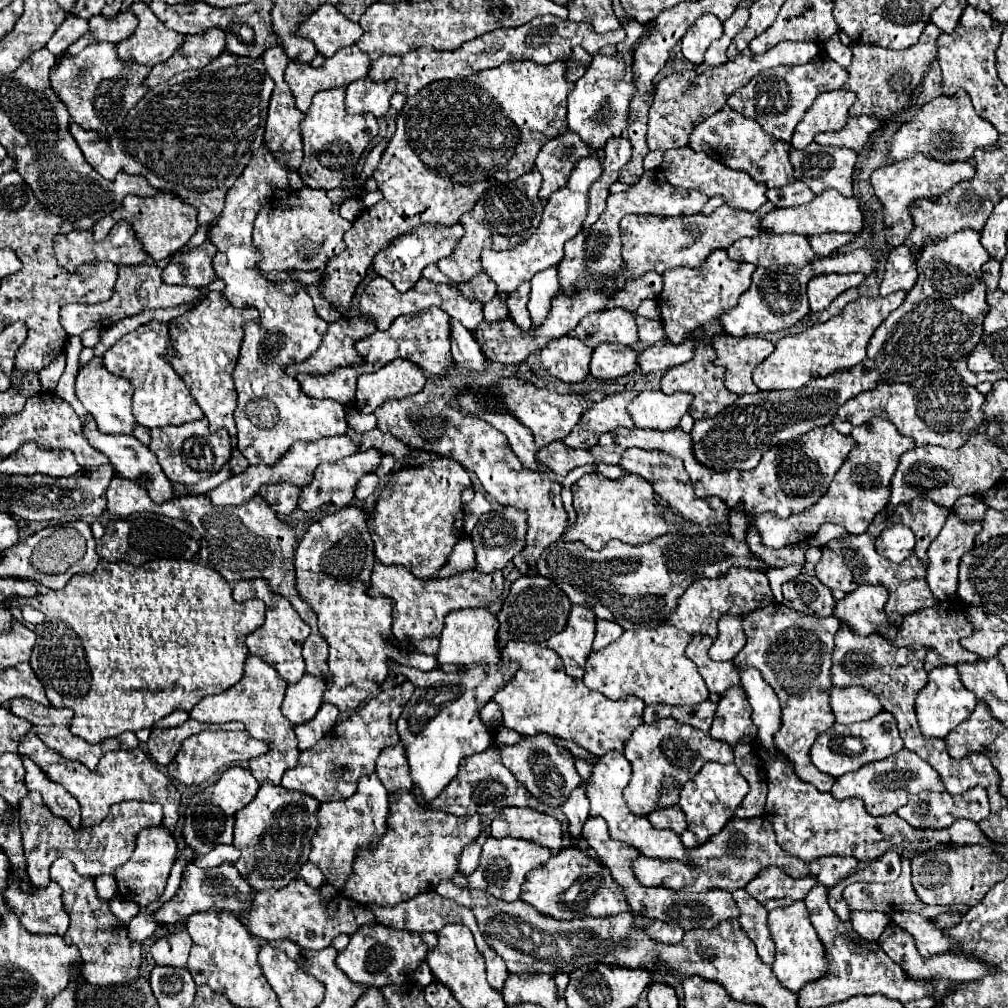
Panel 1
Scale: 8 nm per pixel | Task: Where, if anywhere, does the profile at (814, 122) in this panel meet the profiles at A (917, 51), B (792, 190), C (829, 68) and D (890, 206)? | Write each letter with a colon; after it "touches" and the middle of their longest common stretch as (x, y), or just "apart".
A: touches (854, 99)
B: apart
C: touches (808, 108)
D: apart

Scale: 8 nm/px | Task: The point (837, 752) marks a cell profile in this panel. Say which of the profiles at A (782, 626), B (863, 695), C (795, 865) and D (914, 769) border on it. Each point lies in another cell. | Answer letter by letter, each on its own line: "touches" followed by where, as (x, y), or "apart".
A: touches (810, 757)
B: touches (859, 721)
C: apart
D: touches (887, 756)

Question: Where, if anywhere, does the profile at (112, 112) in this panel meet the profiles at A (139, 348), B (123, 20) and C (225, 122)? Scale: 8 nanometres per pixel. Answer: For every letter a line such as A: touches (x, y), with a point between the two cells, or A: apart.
A: apart
B: touches (90, 44)
C: touches (93, 130)

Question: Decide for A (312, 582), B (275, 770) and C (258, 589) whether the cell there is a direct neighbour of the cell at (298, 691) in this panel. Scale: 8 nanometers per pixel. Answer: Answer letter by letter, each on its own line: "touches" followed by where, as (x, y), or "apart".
A: touches (324, 691)
B: touches (281, 706)
C: touches (299, 680)

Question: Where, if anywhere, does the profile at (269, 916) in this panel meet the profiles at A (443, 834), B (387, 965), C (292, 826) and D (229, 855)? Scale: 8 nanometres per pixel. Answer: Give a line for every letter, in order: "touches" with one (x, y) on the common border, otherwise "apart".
A: touches (352, 899)
B: touches (360, 926)
C: touches (278, 889)
D: apart

